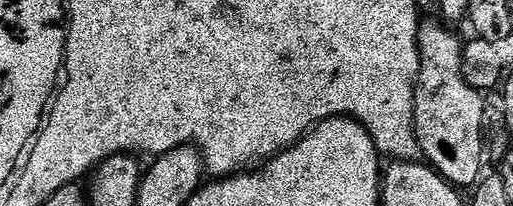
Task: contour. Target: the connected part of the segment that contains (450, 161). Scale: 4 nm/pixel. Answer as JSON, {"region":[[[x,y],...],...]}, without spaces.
{"region":[[[423,21],[419,24],[419,77],[415,80],[415,136],[422,158],[435,172],[456,189],[474,188],[484,174],[483,168],[483,99],[463,76],[464,40],[454,35],[442,21]]]}

